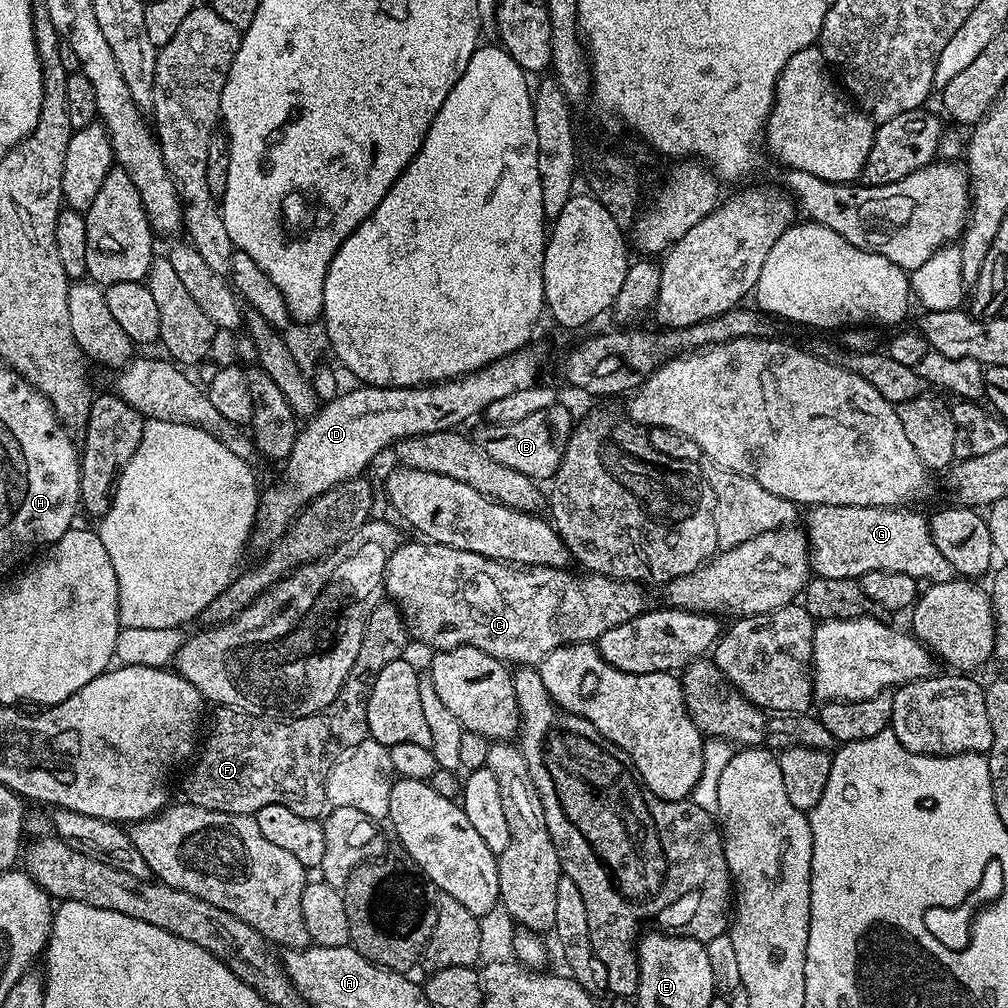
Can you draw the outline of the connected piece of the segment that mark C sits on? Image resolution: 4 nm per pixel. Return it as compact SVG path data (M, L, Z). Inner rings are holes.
M431 542L404 544L401 548L393 547L388 553L383 591L404 604L416 604L416 636L424 644L433 644L433 649L469 644L496 660L518 660L516 662L522 666L539 665L545 656L566 644L599 641L606 630L630 618L625 585L607 576L588 574L585 580L568 580L559 588L556 584L535 584L518 573L496 560L468 550L454 549L450 545Z

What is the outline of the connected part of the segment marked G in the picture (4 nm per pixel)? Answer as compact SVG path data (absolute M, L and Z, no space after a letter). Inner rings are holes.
M818 504L807 509L806 559L811 571L822 578L854 580L871 572L910 574L917 582L941 584L953 579L950 562L934 546L928 520L899 507L863 508Z

